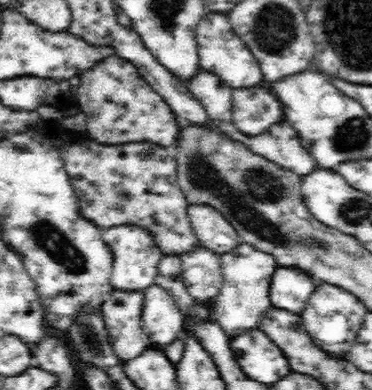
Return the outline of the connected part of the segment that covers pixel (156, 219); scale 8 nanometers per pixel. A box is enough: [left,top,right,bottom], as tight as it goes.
[60,139,200,256]

